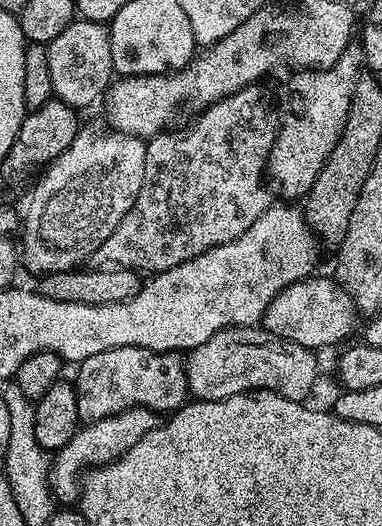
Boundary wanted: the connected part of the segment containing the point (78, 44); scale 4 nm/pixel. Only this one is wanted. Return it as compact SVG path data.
M76 18L69 29L64 29L53 41L46 44L49 57L49 73L53 77L54 98L70 107L84 109L90 103L104 98L113 82L113 53L111 52L111 32L97 21Z

